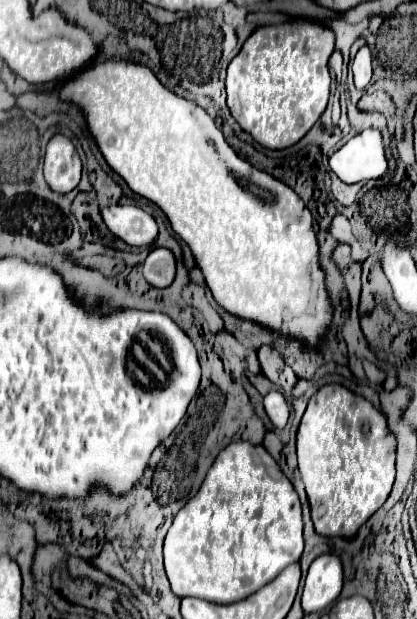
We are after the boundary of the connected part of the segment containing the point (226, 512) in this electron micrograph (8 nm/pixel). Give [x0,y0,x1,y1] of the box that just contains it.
[164,441,304,603]

